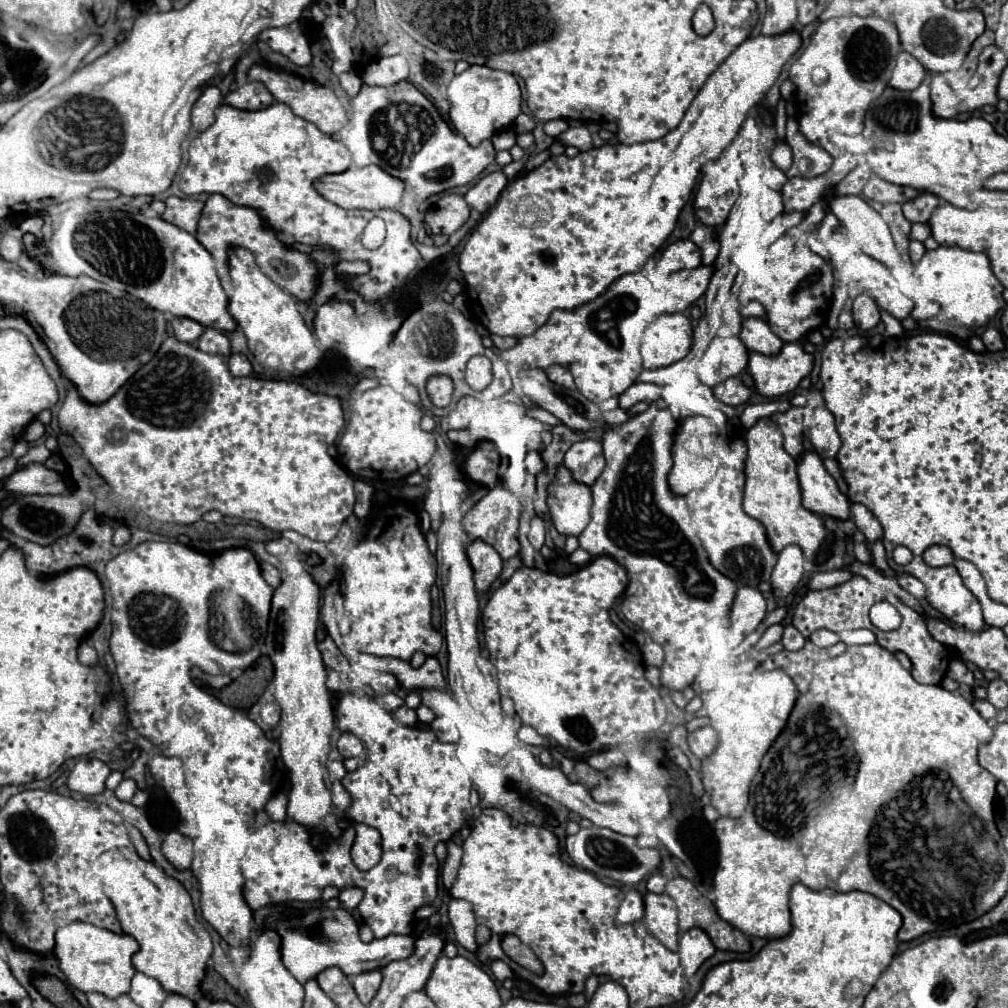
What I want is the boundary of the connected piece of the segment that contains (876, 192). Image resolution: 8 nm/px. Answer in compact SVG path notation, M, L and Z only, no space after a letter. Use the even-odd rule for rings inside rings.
M872 175L870 181L864 187L864 197L878 201L878 203L908 203L914 197L920 195L920 191L912 189L912 187L900 187L894 183L888 183L884 179L880 179L878 175Z

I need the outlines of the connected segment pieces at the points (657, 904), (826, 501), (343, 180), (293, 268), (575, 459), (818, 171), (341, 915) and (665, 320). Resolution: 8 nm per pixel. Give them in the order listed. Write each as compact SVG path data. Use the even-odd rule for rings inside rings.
M648 893L646 899L646 913L644 913L644 923L648 931L660 939L662 945L666 945L670 951L678 951L678 939L680 939L680 929L678 929L678 913L676 913L676 903L672 901L670 895L654 895Z
M804 453L798 463L798 479L804 509L840 521L850 519L848 497L840 491L836 479L824 469L822 459L816 453Z
M376 165L350 167L340 175L324 175L316 181L316 189L328 201L340 205L342 209L392 209L400 203L404 195L404 181L388 175Z
M210 195L208 201L204 203L204 211L202 211L202 217L198 221L196 239L212 255L212 259L216 263L216 271L218 271L220 281L226 287L226 291L228 291L228 283L230 283L226 249L228 247L234 247L234 245L240 245L240 247L250 249L256 255L256 265L276 285L288 289L296 299L308 301L314 295L314 291L316 291L316 277L314 277L316 275L316 265L312 263L312 259L306 253L292 251L284 243L280 243L270 229L264 229L262 227L262 219L250 207L238 207L238 205L230 203L222 195Z
M584 439L574 443L564 457L564 467L572 473L574 481L590 487L604 469L602 439Z
M788 117L786 123L786 143L792 149L794 163L788 169L788 177L818 177L824 175L826 169L832 167L832 155L824 151L822 147L816 147L814 143L808 143L808 139L800 133L800 127L794 117Z
M314 905L302 913L288 915L276 921L274 931L280 935L280 957L286 969L296 977L300 985L316 977L322 969L338 967L344 975L360 975L372 971L382 963L388 965L396 959L406 959L414 951L414 937L410 935L388 935L384 939L374 939L372 943L362 943L358 935L358 925L348 909L328 909L324 905Z
M682 313L660 315L648 325L642 341L642 367L668 367L688 355L692 347L692 323Z

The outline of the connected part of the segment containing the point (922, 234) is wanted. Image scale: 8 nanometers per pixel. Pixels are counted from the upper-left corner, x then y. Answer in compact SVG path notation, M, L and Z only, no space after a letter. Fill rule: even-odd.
M914 223L910 237L912 239L918 239L918 241L926 241L930 237L930 233L932 231L930 231L930 225L928 223Z

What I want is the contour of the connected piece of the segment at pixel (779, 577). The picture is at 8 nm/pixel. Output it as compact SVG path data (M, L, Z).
M788 545L778 553L778 563L772 571L772 591L776 597L786 597L804 575L804 553L798 545Z

